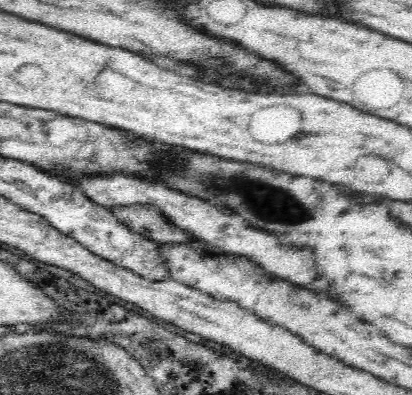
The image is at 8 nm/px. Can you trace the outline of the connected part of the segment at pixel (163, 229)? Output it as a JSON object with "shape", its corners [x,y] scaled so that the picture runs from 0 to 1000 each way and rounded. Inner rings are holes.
{"shape":[[[325,519],[277,529],[272,539],[320,585],[381,618],[413,613],[478,618],[468,605],[459,605],[459,595],[408,565],[376,524]]]}

